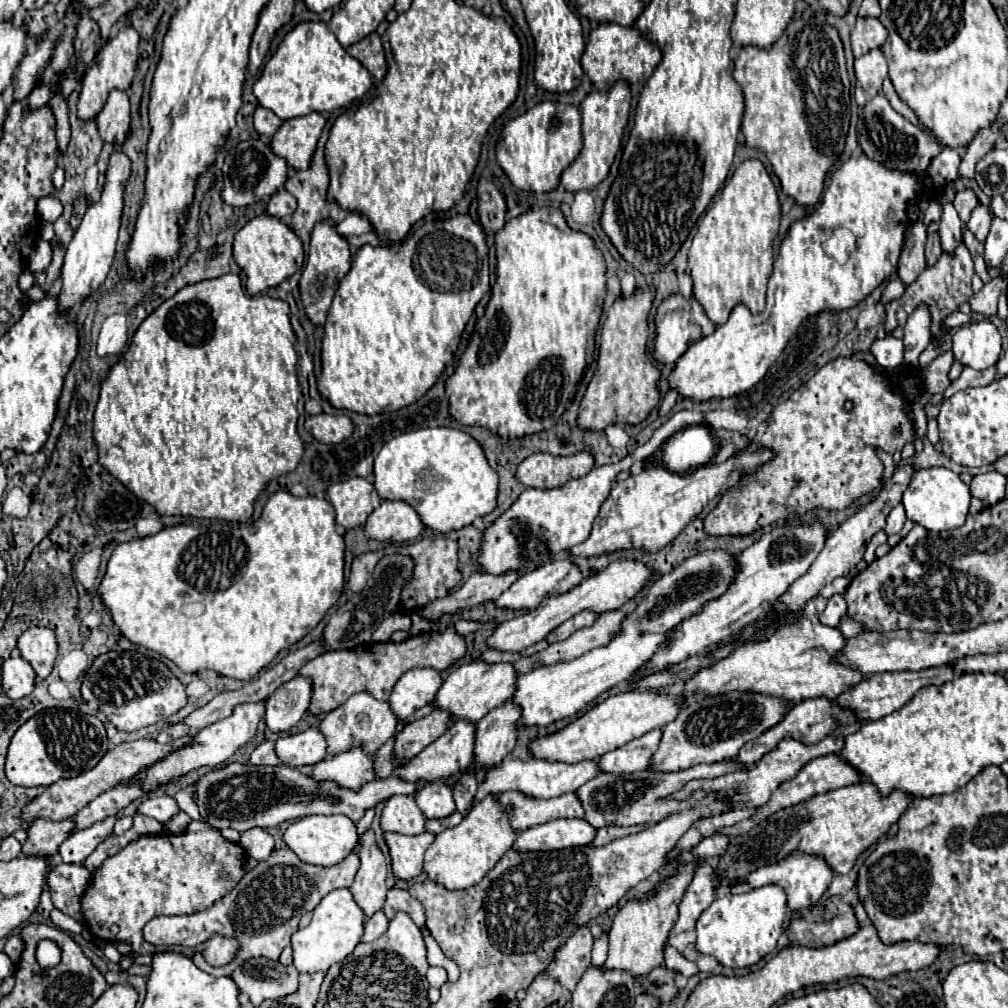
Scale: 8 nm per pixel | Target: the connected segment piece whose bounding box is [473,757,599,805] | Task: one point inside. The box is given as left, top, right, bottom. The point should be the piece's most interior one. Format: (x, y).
(542, 779)

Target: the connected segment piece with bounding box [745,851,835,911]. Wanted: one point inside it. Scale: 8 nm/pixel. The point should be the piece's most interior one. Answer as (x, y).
(804, 877)

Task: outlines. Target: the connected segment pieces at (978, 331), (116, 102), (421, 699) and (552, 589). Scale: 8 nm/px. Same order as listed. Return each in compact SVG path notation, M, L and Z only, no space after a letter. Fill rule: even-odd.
M977 319L953 333L953 355L959 363L973 369L987 369L1001 355L999 329L989 319Z
M111 91L105 107L95 119L99 127L99 135L105 143L123 145L129 135L131 125L131 111L129 111L129 97L125 91Z
M417 667L407 671L399 677L391 691L391 697L387 699L393 715L397 715L397 719L405 719L413 711L431 703L441 683L443 681L435 669Z
M567 557L555 559L547 565L537 567L535 571L523 573L507 591L503 591L495 605L501 609L535 609L541 599L567 593L583 581L583 575L577 565Z

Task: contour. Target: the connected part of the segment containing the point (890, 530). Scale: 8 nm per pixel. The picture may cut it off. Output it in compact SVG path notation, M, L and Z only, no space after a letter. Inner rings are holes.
M897 505L897 507L893 507L893 511L889 513L889 517L887 517L887 525L885 525L885 533L887 535L893 535L893 533L899 533L901 529L903 529L903 523L905 523L905 509L903 509L903 505Z

